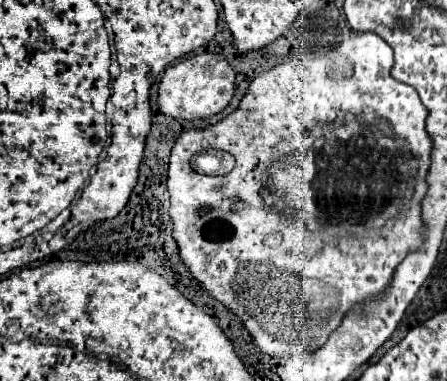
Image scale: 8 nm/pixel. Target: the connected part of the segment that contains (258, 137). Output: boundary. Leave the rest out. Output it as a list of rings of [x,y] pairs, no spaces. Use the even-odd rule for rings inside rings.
[[[351,32],[351,36],[349,36],[349,38],[345,38],[345,40],[343,40],[343,42],[339,42],[339,44],[337,44],[337,46],[333,46],[333,48],[331,48],[331,50],[329,50],[329,52],[327,52],[327,54],[325,54],[325,56],[315,56],[315,54],[305,54],[305,56],[299,56],[299,58],[293,58],[293,60],[287,60],[287,62],[283,62],[283,64],[279,64],[279,66],[275,66],[275,68],[271,68],[271,70],[267,70],[267,72],[263,72],[263,74],[259,74],[259,76],[255,76],[255,78],[253,78],[253,80],[251,80],[251,82],[249,82],[249,86],[247,86],[247,92],[245,92],[245,96],[243,96],[243,100],[241,100],[241,102],[239,102],[239,108],[237,108],[237,110],[235,110],[235,112],[231,112],[231,114],[227,114],[227,116],[225,116],[225,118],[223,118],[223,120],[219,120],[219,122],[215,122],[215,124],[209,124],[209,126],[199,126],[199,128],[191,128],[191,130],[187,130],[187,132],[183,132],[183,134],[181,134],[181,136],[179,136],[179,138],[177,138],[177,142],[175,142],[175,146],[173,146],[173,150],[171,150],[171,156],[169,156],[169,180],[167,180],[167,190],[169,190],[169,196],[171,196],[171,206],[169,206],[169,214],[171,214],[171,222],[173,222],[173,238],[175,238],[175,242],[177,242],[177,246],[179,246],[179,254],[181,254],[181,260],[183,260],[183,264],[185,264],[185,266],[187,266],[187,268],[189,268],[189,272],[191,272],[191,276],[193,276],[193,280],[197,280],[197,282],[199,282],[199,286],[201,286],[201,288],[203,288],[203,290],[205,290],[205,292],[207,292],[207,294],[209,294],[209,296],[211,296],[211,298],[215,298],[215,300],[219,300],[219,302],[221,302],[221,304],[223,304],[223,306],[225,306],[225,308],[227,308],[227,310],[231,310],[231,312],[233,312],[233,314],[235,314],[235,316],[237,316],[237,318],[239,318],[239,320],[241,320],[241,322],[243,322],[243,326],[245,326],[245,328],[247,328],[247,332],[249,332],[249,334],[251,334],[251,338],[253,338],[253,344],[255,344],[255,348],[257,348],[257,350],[259,350],[259,352],[261,352],[261,354],[265,354],[265,356],[269,356],[269,358],[283,358],[283,356],[287,356],[287,354],[297,354],[297,352],[315,352],[315,350],[319,350],[319,348],[321,348],[321,346],[323,346],[323,344],[325,344],[325,340],[327,340],[327,338],[329,338],[329,336],[331,336],[331,332],[333,332],[333,330],[335,330],[335,328],[339,328],[339,324],[341,324],[341,320],[343,320],[343,316],[345,316],[345,314],[347,314],[347,312],[351,312],[351,310],[353,310],[353,308],[355,308],[355,306],[357,306],[357,304],[361,304],[361,302],[365,302],[365,300],[369,300],[369,298],[377,298],[377,296],[381,296],[381,292],[385,292],[385,290],[387,290],[387,288],[389,288],[389,284],[391,284],[391,280],[393,280],[393,274],[395,274],[395,268],[397,268],[397,266],[399,266],[399,264],[401,264],[401,262],[403,262],[403,260],[405,260],[405,256],[407,256],[407,254],[409,254],[409,252],[417,252],[417,250],[419,250],[419,248],[421,248],[421,244],[423,244],[423,230],[421,230],[421,228],[423,228],[423,218],[421,218],[421,202],[423,202],[423,198],[424,198],[424,197],[425,197],[425,195],[426,195],[426,192],[427,192],[427,189],[428,189],[428,184],[427,184],[427,182],[426,182],[426,176],[427,176],[427,172],[429,172],[429,166],[431,166],[431,136],[427,136],[427,130],[425,130],[425,118],[427,118],[427,110],[425,110],[425,106],[423,106],[423,104],[421,104],[421,100],[419,100],[419,94],[417,94],[417,92],[415,92],[415,90],[413,90],[413,88],[411,88],[411,86],[405,86],[405,84],[403,84],[403,82],[397,82],[397,80],[395,80],[395,78],[393,78],[393,76],[391,76],[391,74],[389,74],[389,72],[391,72],[391,46],[389,46],[389,44],[387,44],[387,42],[385,42],[385,40],[383,40],[383,38],[379,38],[379,36],[377,36],[377,34],[375,34],[375,32]],[[388,120],[389,120],[389,124],[391,124],[391,130],[393,130],[393,134],[395,134],[395,136],[397,136],[397,138],[405,138],[405,140],[395,140],[395,136],[391,136],[391,132],[387,132],[387,131],[388,131],[388,130],[387,130],[387,129],[388,129],[388,127],[389,127],[389,124],[388,124]],[[317,149],[320,149],[320,150],[321,150],[321,149],[324,149],[324,150],[325,150],[325,154],[326,154],[326,155],[322,155],[322,154],[320,154],[320,153],[319,153],[319,156],[318,156],[318,155],[317,155],[317,156],[316,156],[316,155],[315,155],[315,150],[317,150]],[[205,150],[231,150],[231,156],[233,156],[233,158],[235,158],[235,168],[233,168],[233,170],[231,170],[231,172],[229,172],[229,174],[225,174],[225,176],[205,176],[205,174],[199,174],[199,172],[195,172],[195,170],[193,170],[193,168],[191,168],[191,158],[193,158],[193,156],[195,156],[195,154],[199,154],[199,152],[205,152]],[[291,152],[295,152],[295,166],[291,166],[291,165],[289,165],[289,164],[288,164],[288,163],[287,163],[287,161],[286,161],[286,159],[285,159],[285,158],[283,158],[283,157],[281,157],[281,156],[285,156],[285,154],[291,154]],[[265,168],[267,168],[267,170],[266,170],[266,173],[265,173],[265,175],[266,175],[266,177],[267,177],[267,183],[268,183],[268,189],[265,189],[265,190],[271,190],[271,195],[270,195],[270,196],[271,196],[271,197],[270,197],[270,198],[269,198],[269,199],[271,199],[271,200],[272,200],[272,201],[271,201],[271,202],[269,202],[269,200],[266,200],[266,199],[264,199],[264,200],[263,200],[263,198],[261,198],[261,192],[263,192],[263,188],[265,188],[265,176],[263,176],[263,172],[265,172]],[[265,202],[266,202],[266,203],[267,203],[267,204],[269,204],[269,205],[270,205],[270,204],[271,204],[271,205],[272,205],[272,206],[273,206],[273,208],[274,208],[274,209],[275,209],[275,210],[276,210],[276,211],[278,211],[278,212],[285,212],[285,213],[286,213],[286,214],[287,214],[287,215],[289,215],[289,216],[292,216],[292,217],[295,217],[295,220],[291,220],[291,218],[283,218],[283,216],[279,216],[279,214],[277,214],[277,212],[273,212],[273,208],[271,208],[271,206],[267,206],[267,204],[265,204]]]

